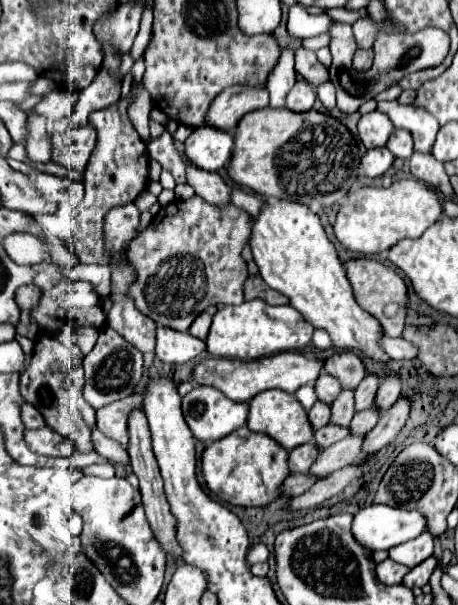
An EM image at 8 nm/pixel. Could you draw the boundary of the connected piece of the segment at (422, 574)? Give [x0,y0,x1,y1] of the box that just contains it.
[402,556,436,588]

